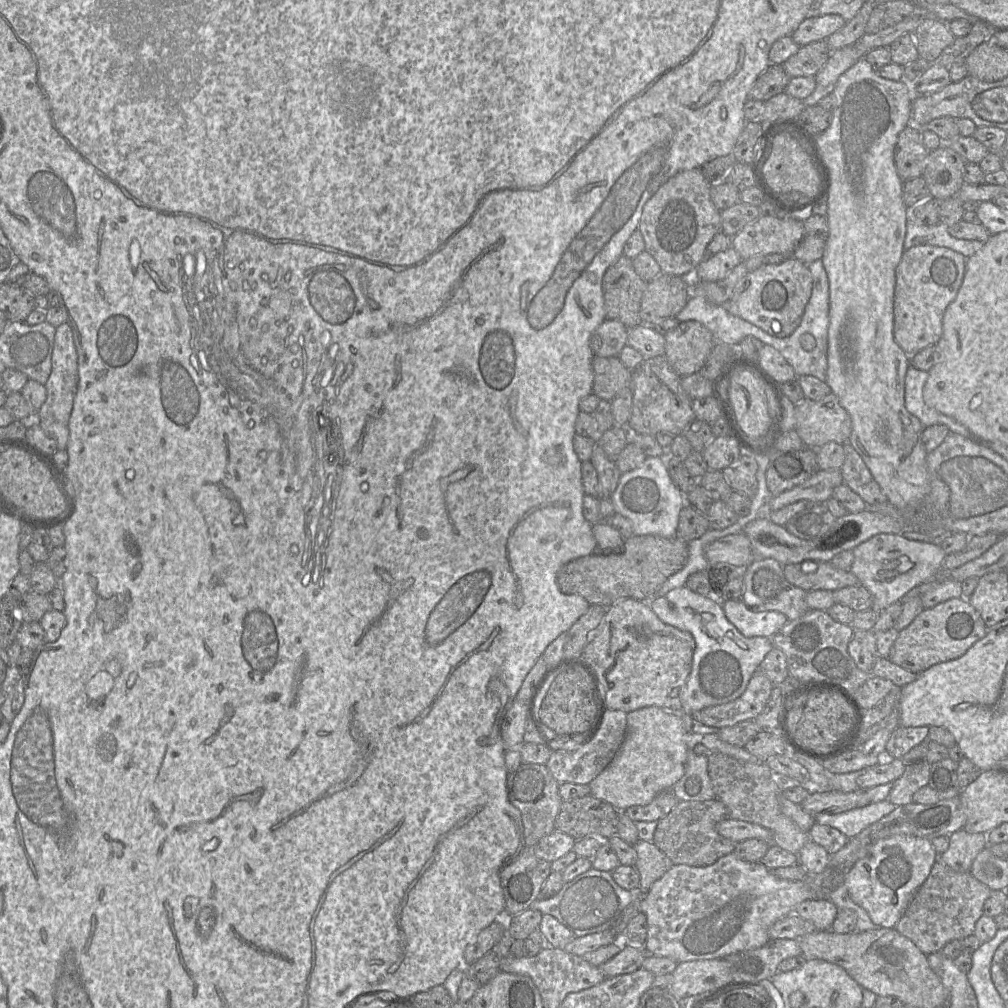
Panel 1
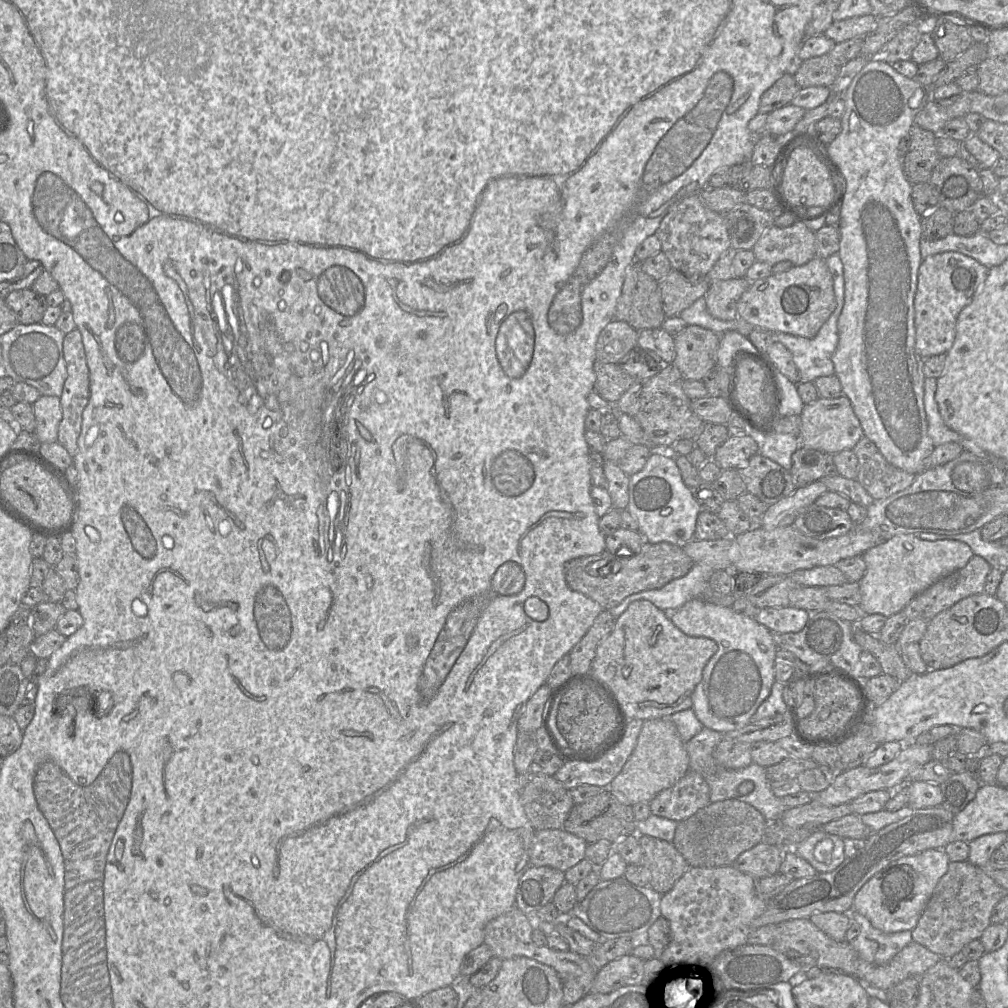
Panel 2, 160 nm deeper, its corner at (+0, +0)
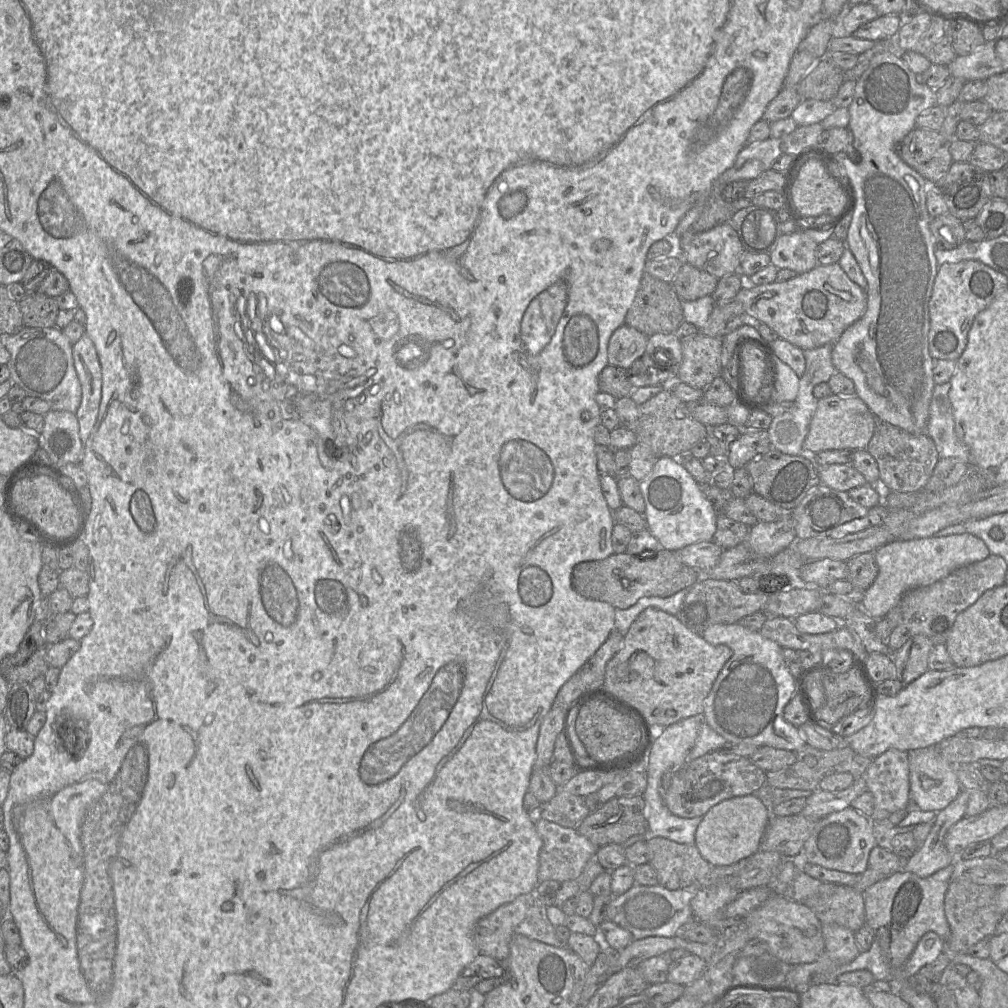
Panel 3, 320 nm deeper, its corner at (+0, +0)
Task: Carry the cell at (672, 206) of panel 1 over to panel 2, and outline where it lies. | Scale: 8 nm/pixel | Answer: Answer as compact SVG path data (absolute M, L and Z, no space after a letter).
M701 193L690 195L673 205L654 234L661 243L661 251L673 270L689 276L707 276L721 255L731 248L725 216L705 206Z

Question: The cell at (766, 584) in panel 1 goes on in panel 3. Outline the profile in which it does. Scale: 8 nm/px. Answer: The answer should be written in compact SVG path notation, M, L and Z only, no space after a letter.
M700 574L700 580L689 588L676 617L689 630L702 636L710 626L737 624L745 616L764 611L767 600L768 595L764 593L743 593L737 581L715 580Z

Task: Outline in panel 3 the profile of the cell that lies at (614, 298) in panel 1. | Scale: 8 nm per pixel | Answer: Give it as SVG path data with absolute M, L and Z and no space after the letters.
M644 273L624 324L652 336L675 333L683 321L682 301L672 284Z

